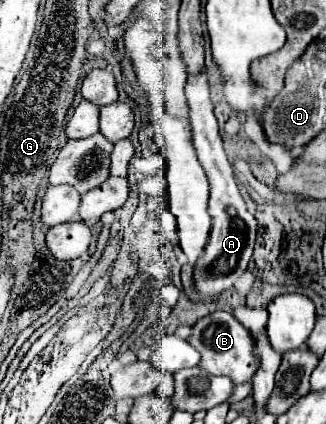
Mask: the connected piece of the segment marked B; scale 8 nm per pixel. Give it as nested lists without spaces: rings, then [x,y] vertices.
[[[216,310],[216,312],[200,318],[194,324],[192,334],[188,336],[188,342],[200,352],[198,366],[204,368],[212,376],[228,376],[234,384],[244,384],[254,376],[254,372],[258,368],[258,360],[254,356],[252,334],[230,312]]]

